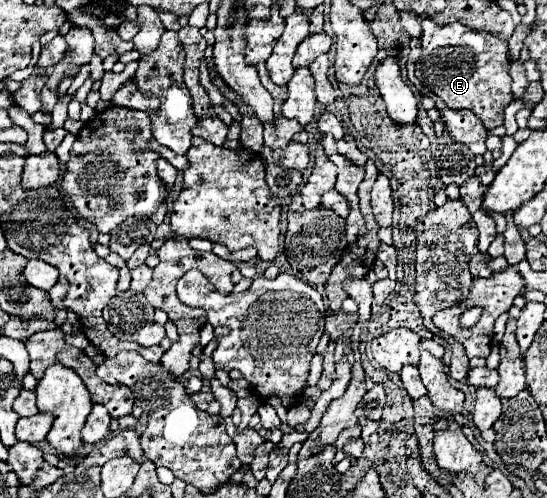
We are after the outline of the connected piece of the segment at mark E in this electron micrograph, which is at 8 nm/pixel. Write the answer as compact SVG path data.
M433 20L421 22L421 58L415 66L415 76L425 88L437 94L453 110L471 110L487 130L503 124L503 110L513 102L507 42L491 32L471 32L455 22L437 26Z

